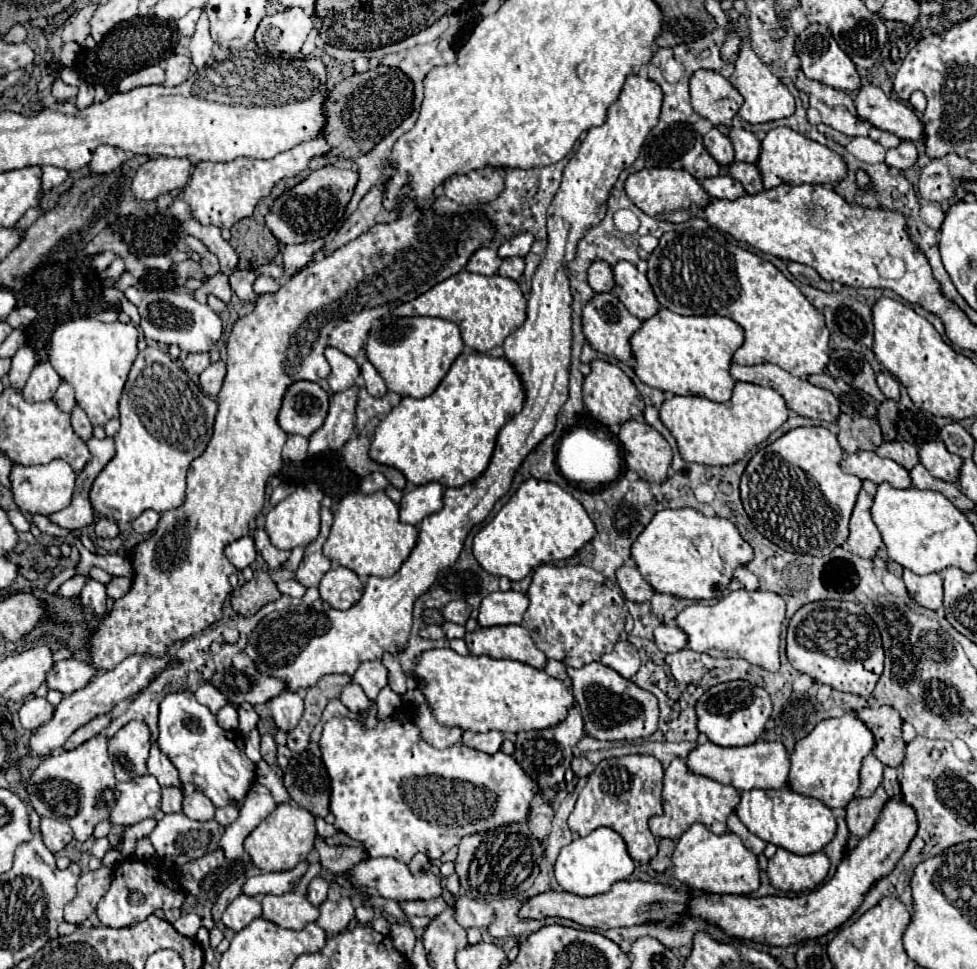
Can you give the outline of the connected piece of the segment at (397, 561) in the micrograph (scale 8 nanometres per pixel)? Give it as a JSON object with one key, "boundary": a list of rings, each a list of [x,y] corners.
{"boundary":[[[379,490],[375,494],[355,492],[347,494],[339,502],[331,534],[323,546],[323,554],[359,576],[385,578],[395,574],[399,566],[409,558],[417,538],[417,528],[399,520],[399,506],[385,494],[385,490]]]}

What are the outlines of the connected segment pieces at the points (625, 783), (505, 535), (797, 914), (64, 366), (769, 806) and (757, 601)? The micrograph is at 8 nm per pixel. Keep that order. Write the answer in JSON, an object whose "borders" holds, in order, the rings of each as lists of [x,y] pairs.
{"borders":[[[[629,754],[601,760],[577,798],[569,816],[569,828],[579,836],[587,836],[599,826],[609,826],[623,836],[629,856],[635,862],[649,862],[657,854],[657,840],[651,834],[647,820],[655,814],[663,814],[661,788],[663,768],[655,756]]],[[[529,478],[519,486],[515,496],[501,508],[501,512],[475,534],[473,540],[473,554],[477,562],[481,564],[483,570],[487,570],[493,576],[507,576],[509,580],[523,580],[533,568],[539,564],[547,562],[557,562],[557,560],[567,560],[573,554],[577,554],[579,548],[583,548],[587,542],[595,538],[595,524],[585,512],[585,508],[561,486],[553,482],[543,482]]],[[[889,800],[871,830],[865,838],[859,840],[859,844],[849,850],[839,864],[835,876],[821,884],[819,888],[811,890],[809,894],[797,894],[797,896],[765,896],[765,898],[747,898],[747,896],[719,896],[719,894],[707,894],[699,892],[693,896],[689,914],[695,914],[707,922],[717,924],[727,934],[735,938],[745,938],[753,942],[763,942],[771,946],[791,946],[799,940],[819,938],[835,928],[839,928],[843,922],[847,922],[853,912],[861,906],[867,890],[879,882],[879,878],[885,878],[895,868],[895,862],[907,852],[907,846],[917,834],[917,818],[915,810],[905,804],[903,800]]],[[[75,318],[55,328],[51,334],[49,362],[57,374],[75,388],[77,404],[85,410],[93,426],[105,428],[111,418],[119,418],[119,398],[137,354],[135,324],[105,324],[95,318]]],[[[789,788],[783,790],[749,790],[741,794],[741,804],[737,806],[739,820],[769,844],[785,848],[793,854],[813,854],[823,850],[835,836],[835,818],[831,810],[815,798],[801,796]]],[[[737,590],[715,604],[691,604],[677,614],[677,626],[689,636],[689,648],[713,658],[743,658],[769,672],[779,670],[781,624],[785,620],[785,602],[775,592]]]]}

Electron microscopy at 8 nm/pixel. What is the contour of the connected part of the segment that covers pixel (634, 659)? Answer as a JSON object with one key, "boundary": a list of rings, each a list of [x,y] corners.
{"boundary":[[[617,642],[613,652],[601,656],[601,664],[617,670],[623,678],[631,678],[639,670],[639,652],[631,642]]]}

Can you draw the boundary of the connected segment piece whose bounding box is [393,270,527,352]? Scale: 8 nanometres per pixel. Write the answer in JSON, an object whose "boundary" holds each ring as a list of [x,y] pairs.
{"boundary":[[[467,270],[451,276],[449,280],[433,286],[429,292],[421,294],[413,302],[401,304],[395,308],[393,316],[437,316],[443,320],[451,320],[459,326],[465,346],[477,352],[489,352],[495,346],[501,346],[503,340],[513,334],[525,322],[527,302],[519,284],[511,278],[495,276],[481,276],[471,274]]]}

